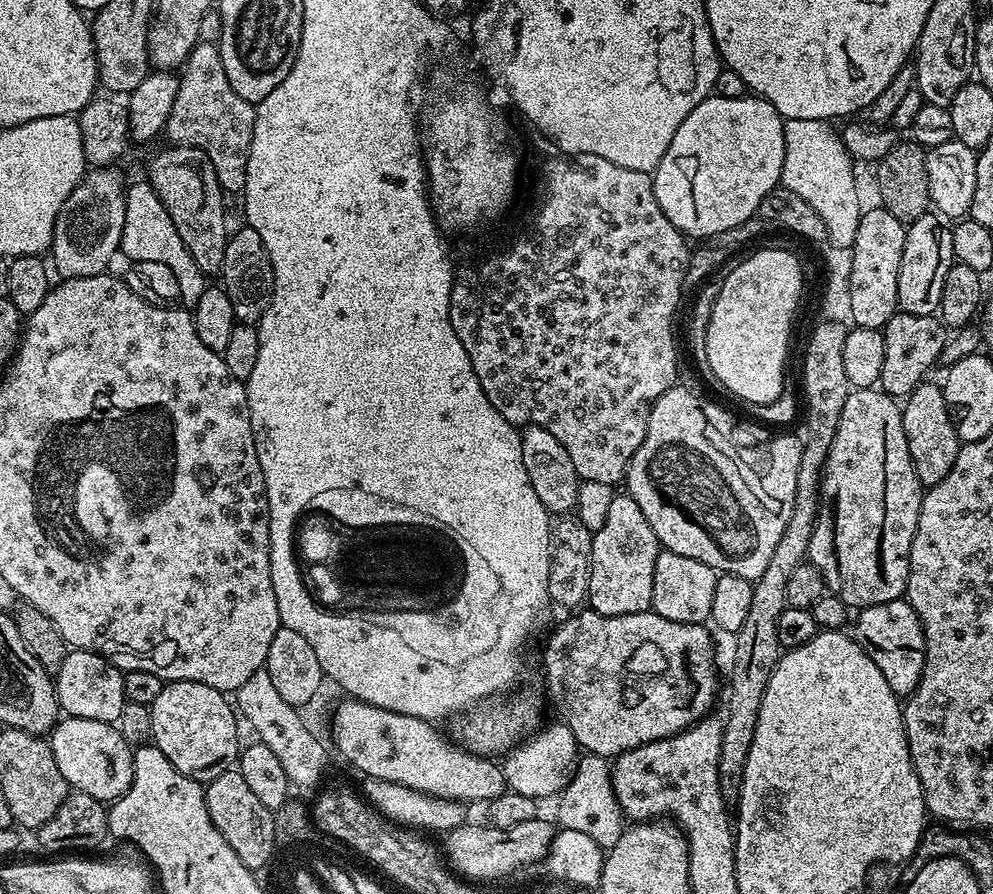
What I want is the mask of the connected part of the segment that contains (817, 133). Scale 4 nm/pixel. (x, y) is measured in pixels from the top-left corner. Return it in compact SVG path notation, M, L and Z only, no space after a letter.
M790 119L784 124L784 156L781 187L809 202L826 226L827 243L836 249L851 249L858 232L862 205L849 156L841 135L829 121Z

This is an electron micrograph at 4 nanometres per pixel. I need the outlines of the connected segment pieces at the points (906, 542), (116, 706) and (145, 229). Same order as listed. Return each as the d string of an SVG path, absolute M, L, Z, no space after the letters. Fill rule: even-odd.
M879 387L849 391L846 406L842 406L842 418L838 418L834 442L824 463L820 511L816 513L807 555L810 563L826 578L831 577L832 556L836 559L836 572L840 575L838 595L849 609L894 602L907 593L910 546L918 526L921 499L922 485L906 446L901 405Z
M69 651L60 667L55 669L56 702L65 717L90 718L94 722L115 725L126 702L123 694L124 673L96 652Z
M151 184L127 185L124 193L126 202L126 222L122 226L122 238L119 251L125 252L129 261L135 262L162 262L162 266L170 266L178 278L178 290L180 291L179 303L185 309L195 309L198 298L202 298L206 287L204 272L190 258L190 250L182 246L182 238L178 238L178 230L174 230L174 222L170 222L170 214L166 206L158 198L158 194L152 189Z

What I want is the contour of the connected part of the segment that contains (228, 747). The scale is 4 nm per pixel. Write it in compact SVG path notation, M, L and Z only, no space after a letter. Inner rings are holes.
M173 680L165 683L161 693L154 698L150 705L152 709L152 738L151 743L177 768L191 780L207 782L218 778L218 774L229 771L237 763L242 751L238 744L235 722L237 713L225 693L214 690L210 686L202 686L202 682L186 682Z

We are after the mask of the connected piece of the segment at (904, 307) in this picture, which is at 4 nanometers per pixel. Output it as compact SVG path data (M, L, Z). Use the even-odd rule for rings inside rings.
M925 214L907 225L902 246L902 262L898 265L899 311L923 316L939 313L942 282L946 282L946 270L950 270L953 263L952 229L939 215Z

